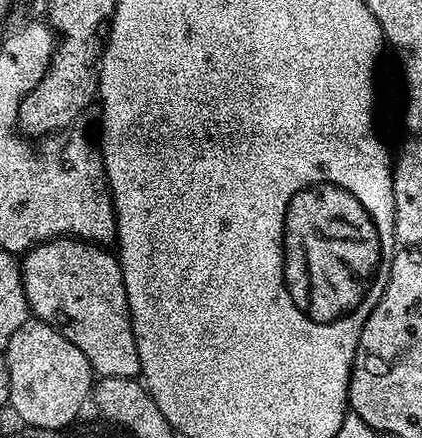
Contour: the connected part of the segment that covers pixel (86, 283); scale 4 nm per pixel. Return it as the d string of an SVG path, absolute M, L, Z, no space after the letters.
M74 237L37 243L21 259L23 288L30 314L73 341L96 376L134 379L141 372L141 357L131 328L123 270L118 258L107 250Z

